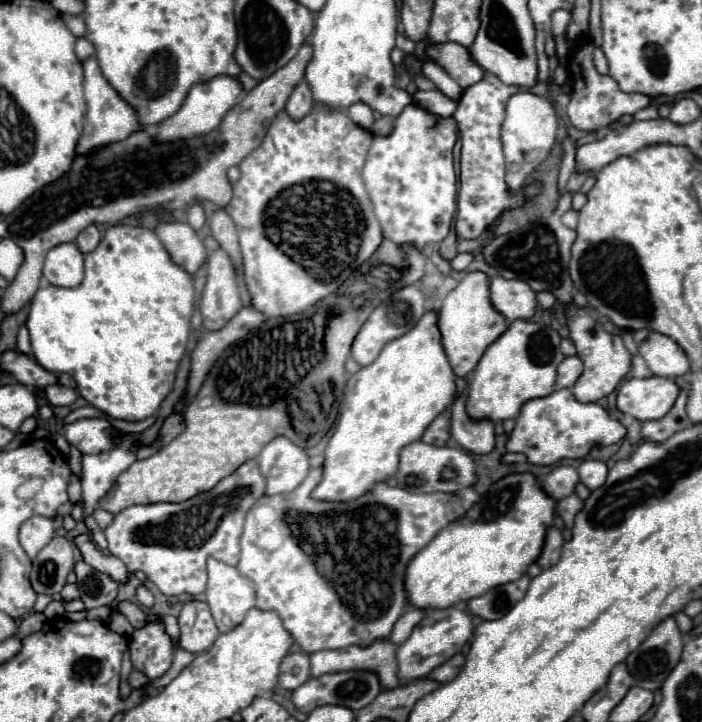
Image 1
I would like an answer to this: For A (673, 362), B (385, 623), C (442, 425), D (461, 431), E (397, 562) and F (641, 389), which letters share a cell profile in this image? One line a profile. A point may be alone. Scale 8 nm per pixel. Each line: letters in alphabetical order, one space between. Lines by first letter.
A
B E
C
D
F

